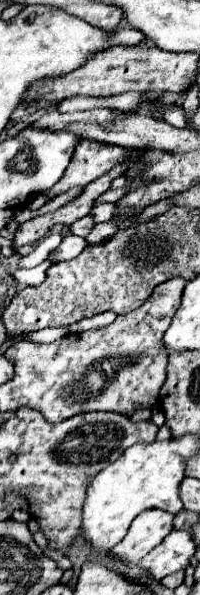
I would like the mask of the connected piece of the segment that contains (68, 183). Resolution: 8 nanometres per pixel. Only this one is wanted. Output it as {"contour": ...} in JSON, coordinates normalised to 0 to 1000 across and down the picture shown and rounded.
{"contour":[[[410,234],[390,237],[370,250],[370,264],[350,277],[330,281],[320,294],[300,297],[300,304],[210,324],[230,331],[290,331],[360,314],[420,318],[440,308],[550,291],[580,277],[620,274],[630,267],[650,267],[640,250],[600,244],[540,244],[540,240],[460,237],[460,234]]]}

